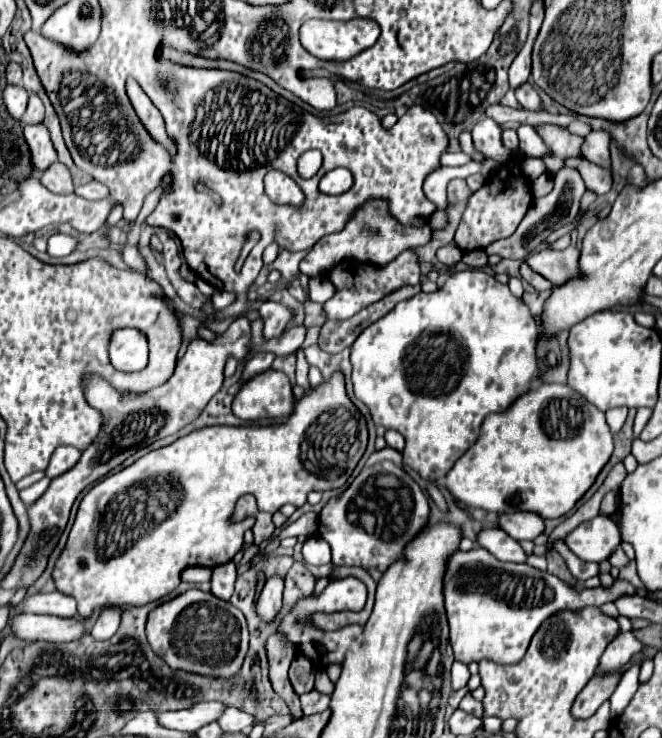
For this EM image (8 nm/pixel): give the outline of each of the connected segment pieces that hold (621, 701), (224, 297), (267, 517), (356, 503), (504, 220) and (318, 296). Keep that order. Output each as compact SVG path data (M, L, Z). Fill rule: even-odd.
M631 666L623 674L615 694L609 698L609 702L611 702L611 718L619 718L619 714L623 714L623 710L629 706L635 690L637 690L637 674L639 674L637 666Z
M216 290L212 296L212 304L216 310L224 309L234 302L235 294L231 294L231 292Z
M259 512L255 518L257 518L257 522L255 522L255 526L253 526L253 534L255 534L257 544L261 544L261 542L265 542L265 540L271 538L275 526L273 526L273 522L271 522L271 514Z
M385 446L383 450L375 450L369 456L361 474L349 484L349 488L343 494L331 498L323 506L323 510L319 514L319 536L331 546L335 566L361 566L365 570L375 568L379 572L385 572L395 560L403 558L405 544L409 540L413 540L419 532L423 532L423 528L429 524L429 512L431 512L429 500L425 498L423 490L403 470L401 452Z
M519 160L503 166L499 170L499 174L491 178L489 184L485 184L475 194L471 194L467 210L461 218L461 224L459 224L457 234L455 234L457 246L463 252L471 252L471 250L477 250L477 248L485 248L495 240L511 236L517 230L519 222L523 220L523 216L525 216L525 212L531 204L531 198L533 196L531 196L527 180L521 174Z
M311 278L311 300L323 304L333 296L333 284L327 278Z

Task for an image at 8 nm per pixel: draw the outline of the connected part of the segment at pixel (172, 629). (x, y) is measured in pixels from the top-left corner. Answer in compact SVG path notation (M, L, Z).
M191 588L149 612L147 640L171 670L187 670L209 678L233 678L243 666L249 630L243 612L231 606L231 602L219 600L211 592Z

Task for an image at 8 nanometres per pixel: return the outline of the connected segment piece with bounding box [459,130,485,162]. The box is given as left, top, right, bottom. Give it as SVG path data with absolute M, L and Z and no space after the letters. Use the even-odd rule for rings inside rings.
M467 130L461 132L461 136L459 136L459 144L461 144L461 150L463 150L465 154L471 156L473 161L482 162L485 160L485 157L475 150L471 132L467 132Z

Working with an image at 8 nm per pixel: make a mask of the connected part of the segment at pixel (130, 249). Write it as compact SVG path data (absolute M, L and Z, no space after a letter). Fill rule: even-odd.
M125 246L123 260L125 260L127 266L135 266L135 272L143 272L143 274L147 272L147 262L141 256L141 252L139 252L137 246Z

